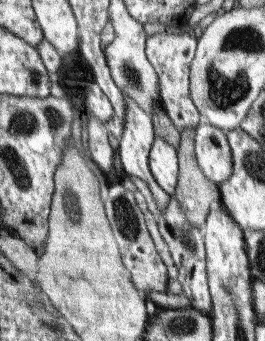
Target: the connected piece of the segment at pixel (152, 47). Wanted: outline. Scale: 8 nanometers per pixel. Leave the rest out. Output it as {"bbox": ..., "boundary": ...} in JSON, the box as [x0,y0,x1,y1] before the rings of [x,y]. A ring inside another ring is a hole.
{"bbox":[147,30,202,129],"boundary":[[[186,30],[180,33],[156,33],[147,39],[147,60],[151,62],[159,77],[159,96],[163,109],[169,115],[172,123],[179,129],[190,126],[194,128],[202,123],[202,117],[191,98],[191,63],[198,51],[198,34],[194,37]]]}

